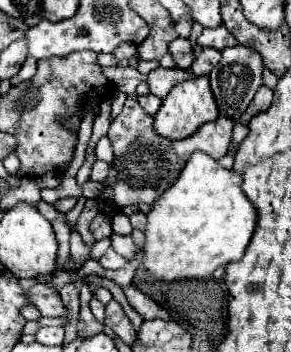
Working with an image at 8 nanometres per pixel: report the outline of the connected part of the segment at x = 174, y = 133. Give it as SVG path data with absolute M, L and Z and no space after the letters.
M194 76L174 86L168 92L168 96L162 100L162 106L154 116L154 130L160 136L166 136L170 140L180 140L180 138L194 134L202 124L216 120L216 118L218 118L218 108L216 108L216 102L208 84L208 76Z

